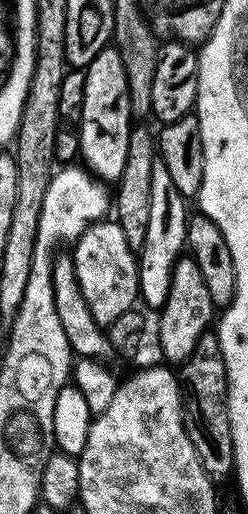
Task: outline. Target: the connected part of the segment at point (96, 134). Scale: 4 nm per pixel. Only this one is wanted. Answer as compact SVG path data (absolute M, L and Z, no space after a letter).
M108 46L96 54L95 60L86 67L84 82L84 106L80 134L80 156L85 167L103 182L116 182L124 170L124 158L128 158L128 138L132 127L128 74L124 74L124 58L118 49Z

